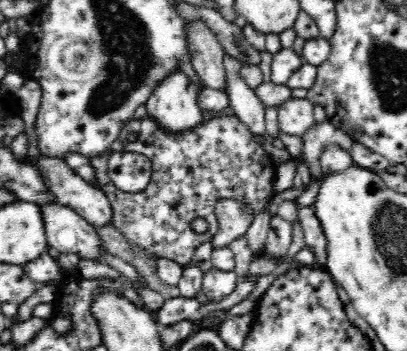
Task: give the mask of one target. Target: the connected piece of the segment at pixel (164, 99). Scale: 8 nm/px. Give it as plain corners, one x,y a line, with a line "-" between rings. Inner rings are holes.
177,68
156,85
145,103
147,115
166,133
178,133
198,127
205,121
197,104
199,91
204,88
202,81
194,84

